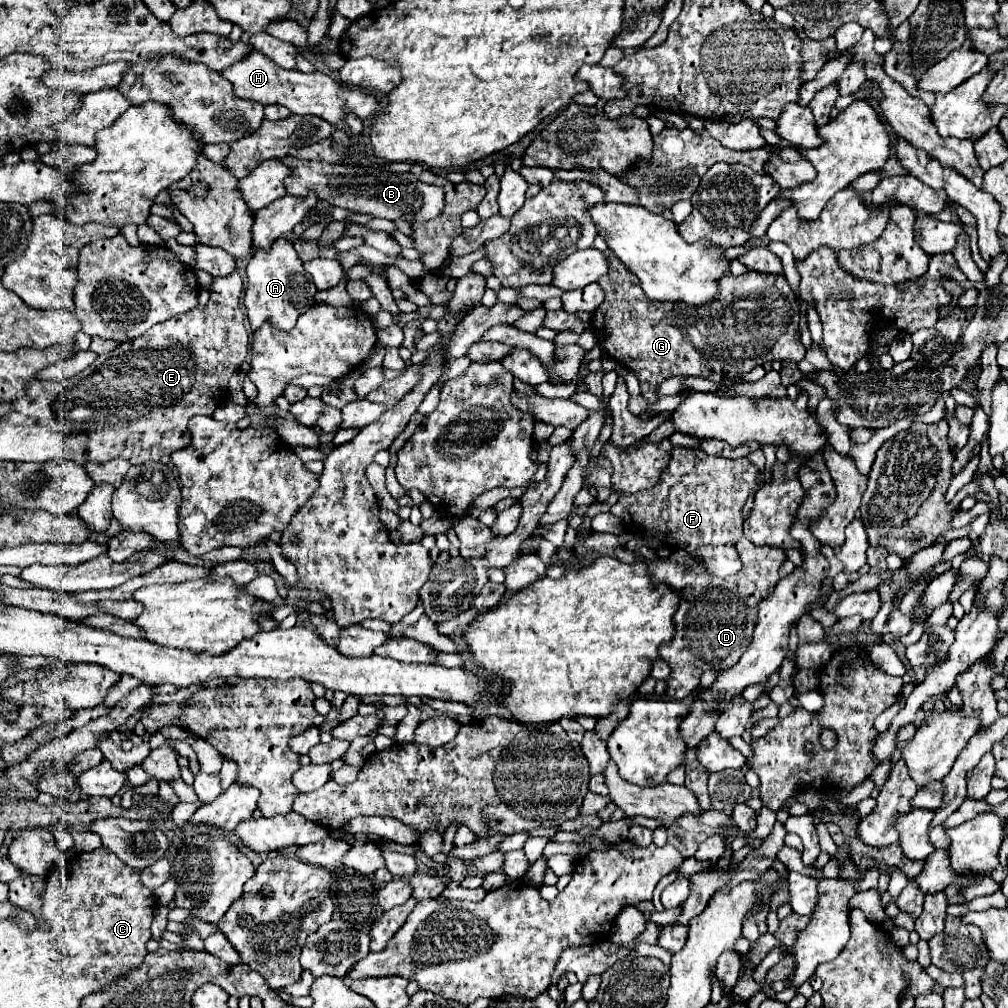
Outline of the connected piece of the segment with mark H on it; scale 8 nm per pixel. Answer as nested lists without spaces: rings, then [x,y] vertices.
[[[257,50],[255,54],[251,54],[251,58],[245,58],[243,62],[237,62],[235,66],[231,66],[231,70],[223,72],[223,76],[233,84],[235,94],[239,98],[255,100],[259,104],[281,104],[289,108],[293,114],[313,114],[331,124],[343,122],[347,112],[355,114],[361,122],[365,122],[365,118],[377,116],[377,108],[379,108],[379,102],[371,92],[349,90],[347,86],[343,86],[341,82],[335,82],[325,72],[305,74],[299,70],[281,68],[269,56]]]

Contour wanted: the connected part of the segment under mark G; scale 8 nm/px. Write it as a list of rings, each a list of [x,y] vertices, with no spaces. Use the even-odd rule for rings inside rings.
[[[605,252],[605,256],[609,260],[611,270],[599,280],[599,284],[603,284],[607,298],[593,314],[593,332],[599,344],[603,346],[603,350],[611,358],[615,358],[617,364],[633,370],[641,384],[649,384],[649,386],[643,386],[645,390],[641,392],[645,400],[655,402],[657,400],[655,386],[661,380],[671,376],[703,376],[719,384],[729,378],[745,376],[755,366],[761,366],[763,362],[773,362],[773,360],[801,362],[803,360],[805,346],[795,338],[799,328],[799,306],[783,274],[763,274],[755,270],[749,270],[743,276],[725,274],[719,280],[719,298],[711,302],[711,306],[699,306],[699,310],[687,310],[687,306],[679,306],[677,310],[677,306],[651,302],[649,298],[645,298],[635,274],[631,274],[623,266],[623,262],[615,258],[615,254]],[[691,334],[707,334],[707,350],[699,350]]]

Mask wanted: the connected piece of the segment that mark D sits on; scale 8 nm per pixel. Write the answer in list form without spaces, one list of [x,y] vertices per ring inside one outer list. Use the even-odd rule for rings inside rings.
[[[743,536],[735,544],[735,550],[739,552],[743,568],[739,574],[725,580],[705,574],[685,550],[673,550],[665,560],[647,560],[655,582],[667,582],[683,594],[679,610],[675,612],[675,638],[661,646],[661,658],[673,668],[671,678],[667,680],[667,694],[675,700],[693,696],[703,672],[723,672],[737,664],[751,644],[759,600],[771,594],[773,586],[779,582],[779,566],[785,560],[785,552],[781,548],[759,548]],[[685,566],[693,566],[693,570],[687,572]]]

